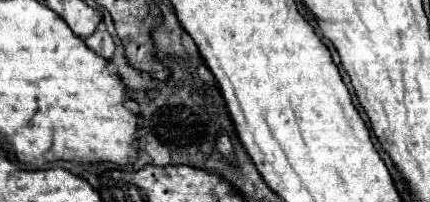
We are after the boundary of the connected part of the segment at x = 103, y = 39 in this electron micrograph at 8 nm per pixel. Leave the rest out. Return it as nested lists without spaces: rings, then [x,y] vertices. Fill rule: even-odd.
[[[98,28],[92,36],[84,38],[84,42],[86,42],[86,46],[88,46],[92,52],[96,52],[98,56],[104,56],[106,60],[108,60],[108,58],[112,56],[112,52],[114,52],[114,42],[112,42],[110,34],[108,34],[104,28]]]

